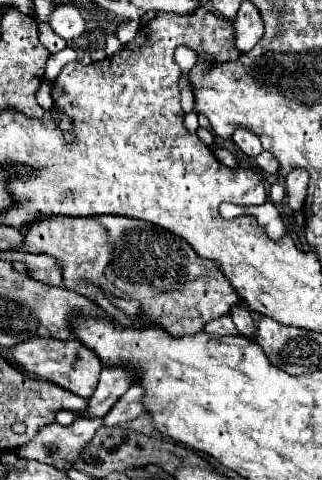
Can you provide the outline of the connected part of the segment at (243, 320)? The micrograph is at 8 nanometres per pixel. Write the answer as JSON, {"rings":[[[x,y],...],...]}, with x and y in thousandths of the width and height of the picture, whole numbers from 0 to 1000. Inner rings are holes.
{"rings":[[[736,635],[717,648],[717,660],[724,660],[724,673],[755,702],[786,702],[792,698],[792,673],[786,673],[780,648],[761,635]]]}

